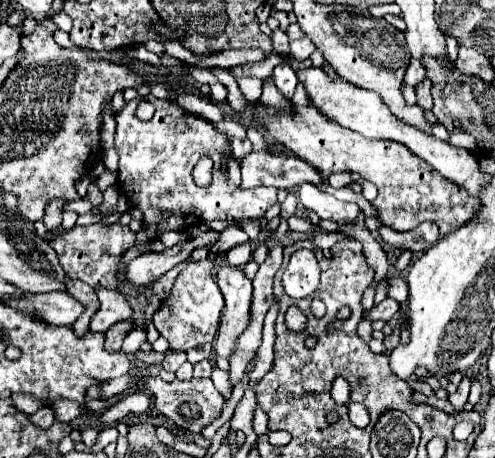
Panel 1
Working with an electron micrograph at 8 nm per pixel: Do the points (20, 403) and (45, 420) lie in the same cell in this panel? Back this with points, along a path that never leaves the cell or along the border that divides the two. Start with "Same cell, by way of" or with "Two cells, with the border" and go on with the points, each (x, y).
Two cells, with the border (29, 416), (33, 415), (33, 413), (36, 413), (40, 409), (41, 405)

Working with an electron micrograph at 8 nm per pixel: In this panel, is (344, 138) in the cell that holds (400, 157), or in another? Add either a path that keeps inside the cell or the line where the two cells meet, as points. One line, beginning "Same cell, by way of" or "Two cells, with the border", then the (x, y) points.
Same cell, by way of (348, 146)

